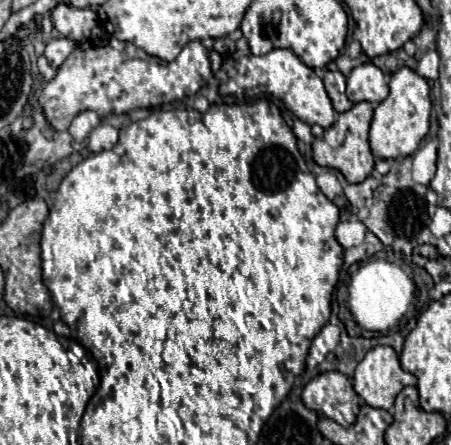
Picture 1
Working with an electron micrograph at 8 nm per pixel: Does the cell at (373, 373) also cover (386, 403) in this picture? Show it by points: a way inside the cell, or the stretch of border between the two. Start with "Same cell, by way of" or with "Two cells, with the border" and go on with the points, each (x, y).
Same cell, by way of (378, 388)

